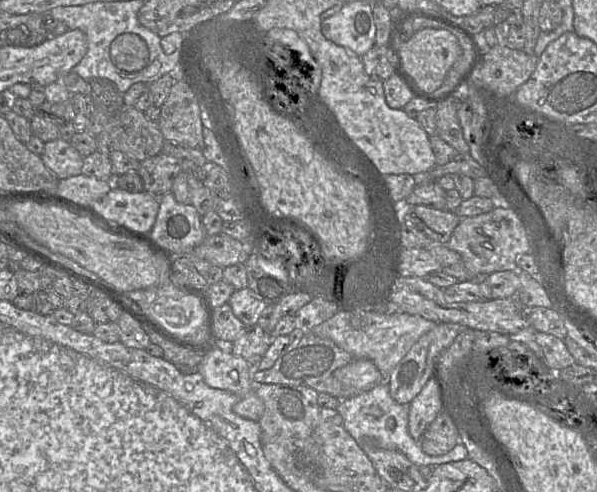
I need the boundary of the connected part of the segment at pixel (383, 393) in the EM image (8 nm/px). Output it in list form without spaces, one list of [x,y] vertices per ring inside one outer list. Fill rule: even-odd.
[[[387,379],[366,392],[342,399],[336,410],[343,419],[344,428],[357,443],[373,442],[381,448],[400,451],[418,467],[468,459],[467,449],[462,443],[457,443],[444,455],[430,456],[424,453],[420,441],[414,440],[408,431],[409,404],[399,404],[391,397]]]

